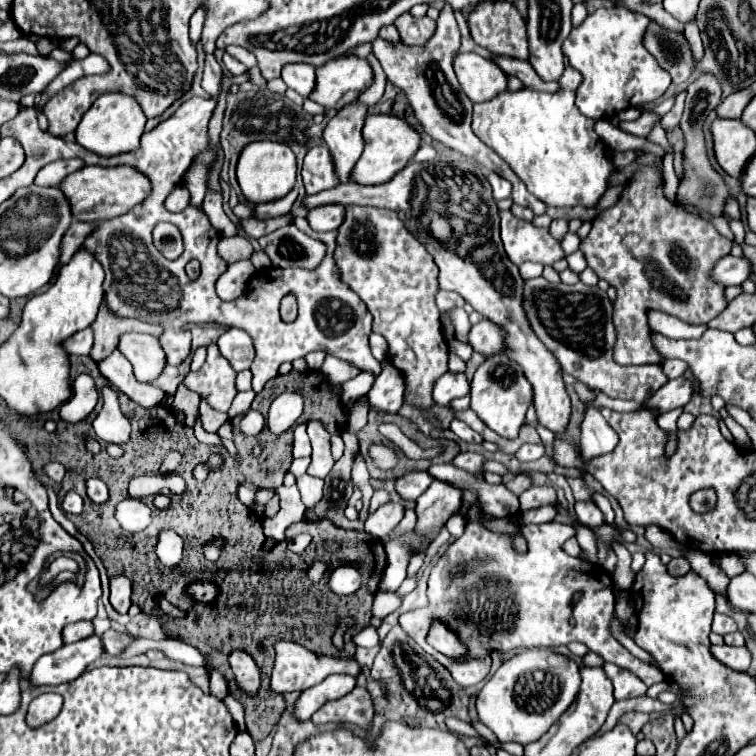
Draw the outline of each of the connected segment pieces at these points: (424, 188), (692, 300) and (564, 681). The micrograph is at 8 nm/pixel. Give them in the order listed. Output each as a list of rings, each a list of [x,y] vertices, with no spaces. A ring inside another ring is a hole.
[[[463,158],[455,162],[411,162],[385,184],[361,186],[355,182],[337,184],[313,196],[305,196],[301,204],[311,210],[323,204],[359,204],[387,206],[397,210],[405,226],[425,244],[427,252],[439,266],[439,286],[453,290],[465,298],[483,318],[505,330],[505,356],[517,360],[535,390],[535,406],[539,424],[551,432],[565,432],[571,414],[571,402],[565,390],[561,366],[553,352],[535,336],[523,310],[523,278],[519,268],[507,260],[499,238],[499,212],[491,196],[491,186],[475,162]],[[439,222],[445,226],[439,230]]]
[[[639,166],[639,170],[631,176],[629,184],[623,188],[615,206],[603,210],[595,220],[589,236],[581,242],[581,252],[585,254],[589,268],[601,278],[607,280],[615,290],[617,298],[613,302],[613,324],[617,332],[617,340],[613,346],[613,360],[621,366],[641,366],[641,364],[661,364],[661,354],[653,348],[651,334],[647,322],[649,310],[661,310],[669,316],[675,316],[687,324],[707,324],[727,306],[725,286],[711,278],[711,270],[715,262],[731,252],[731,242],[721,236],[711,222],[685,212],[677,202],[671,202],[663,192],[663,170],[657,166]],[[635,234],[639,242],[633,246],[625,244],[625,238]]]
[[[533,648],[515,654],[489,678],[477,694],[479,720],[497,736],[501,744],[519,742],[521,746],[539,740],[571,706],[579,692],[579,666],[569,656],[549,648]]]

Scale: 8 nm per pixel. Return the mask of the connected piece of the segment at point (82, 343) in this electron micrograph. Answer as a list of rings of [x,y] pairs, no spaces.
[[[87,328],[79,334],[73,334],[63,346],[67,346],[69,354],[77,354],[77,356],[87,356],[91,346],[93,346],[93,330]]]

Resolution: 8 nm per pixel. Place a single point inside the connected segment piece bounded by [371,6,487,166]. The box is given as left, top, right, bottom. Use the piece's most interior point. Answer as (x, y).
(424, 73)

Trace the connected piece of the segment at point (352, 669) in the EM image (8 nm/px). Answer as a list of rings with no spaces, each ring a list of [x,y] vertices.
[[[287,640],[277,642],[275,650],[277,650],[277,658],[275,658],[275,668],[273,668],[270,678],[270,688],[279,694],[304,691],[313,684],[319,684],[321,680],[325,680],[329,674],[351,674],[351,676],[359,674],[359,666],[357,666],[355,658],[339,660],[339,658],[317,656],[317,654],[305,650],[303,646],[295,644],[295,642],[287,642]]]

